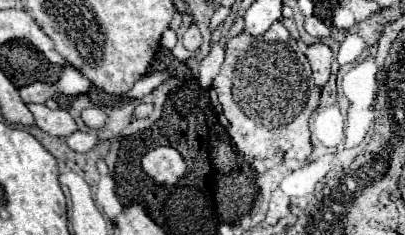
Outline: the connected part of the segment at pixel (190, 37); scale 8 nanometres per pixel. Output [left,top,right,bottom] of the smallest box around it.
[184,26,202,50]

